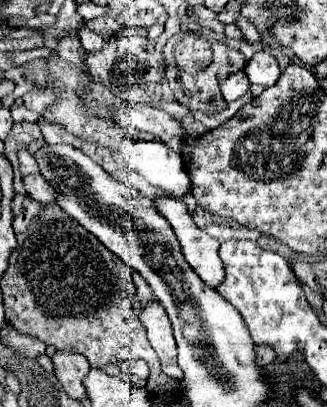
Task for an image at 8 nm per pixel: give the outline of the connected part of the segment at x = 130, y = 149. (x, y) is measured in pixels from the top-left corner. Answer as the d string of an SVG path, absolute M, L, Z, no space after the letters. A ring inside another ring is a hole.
M125 141L121 153L127 163L151 185L157 185L177 199L191 191L191 179L183 167L181 155L161 141Z

